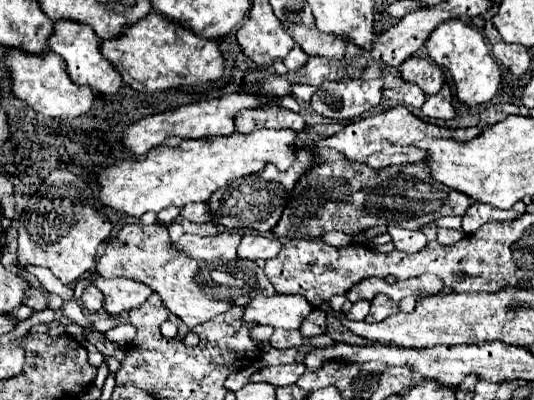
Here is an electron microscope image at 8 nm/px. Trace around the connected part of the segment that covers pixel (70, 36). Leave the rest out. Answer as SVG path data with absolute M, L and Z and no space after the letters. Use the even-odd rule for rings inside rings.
M60 19L54 23L54 31L48 39L48 47L50 51L58 53L64 63L66 63L66 71L70 75L70 79L76 83L76 85L88 85L92 87L92 91L96 93L116 93L120 87L122 87L122 77L120 73L106 61L102 59L100 55L100 45L98 45L98 37L96 33L92 31L92 27L84 27L76 21L66 21L66 19Z

